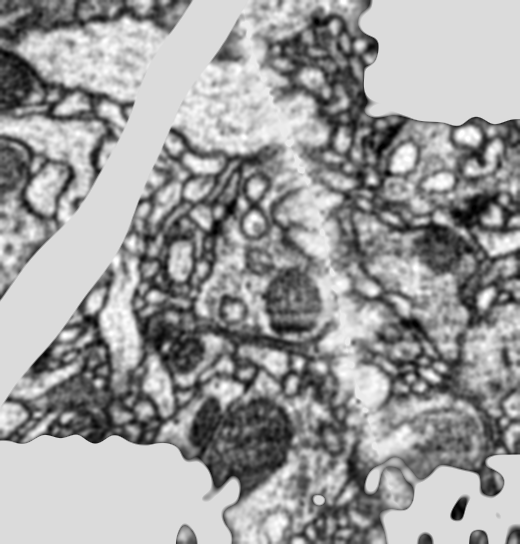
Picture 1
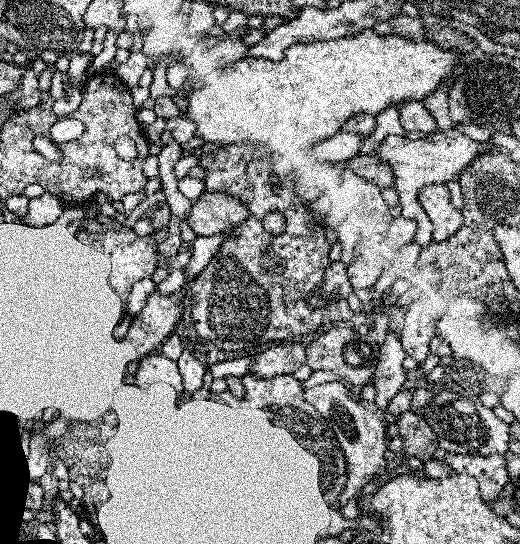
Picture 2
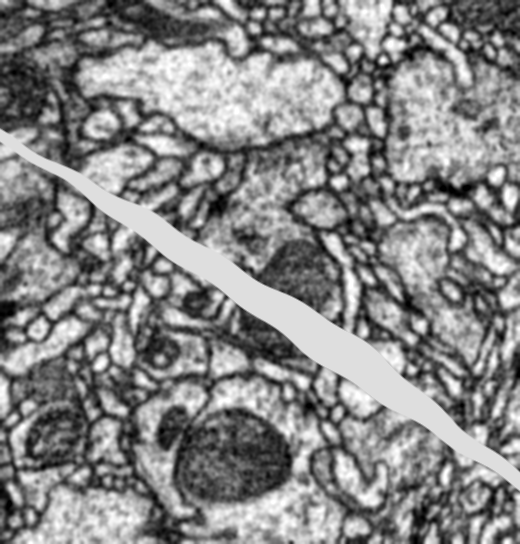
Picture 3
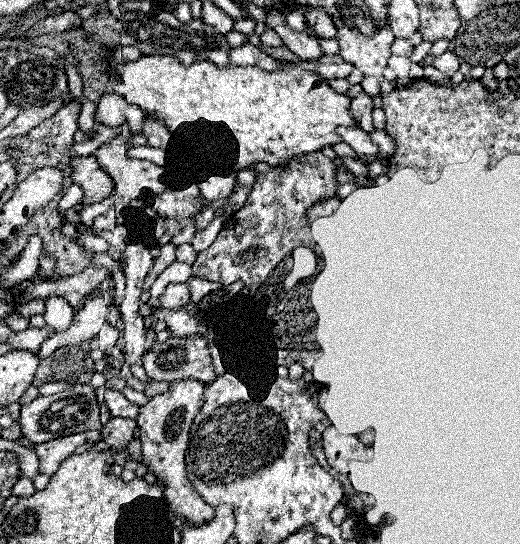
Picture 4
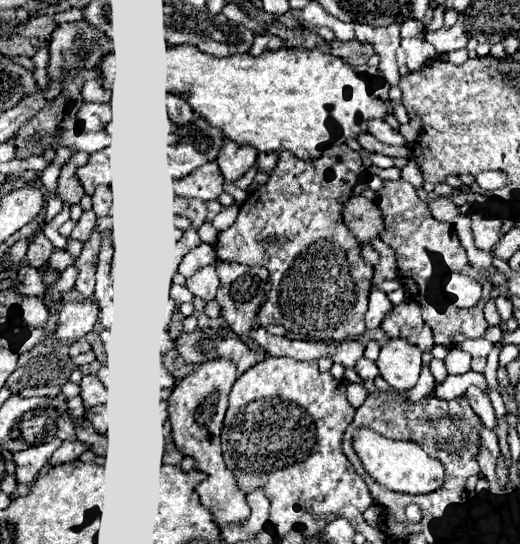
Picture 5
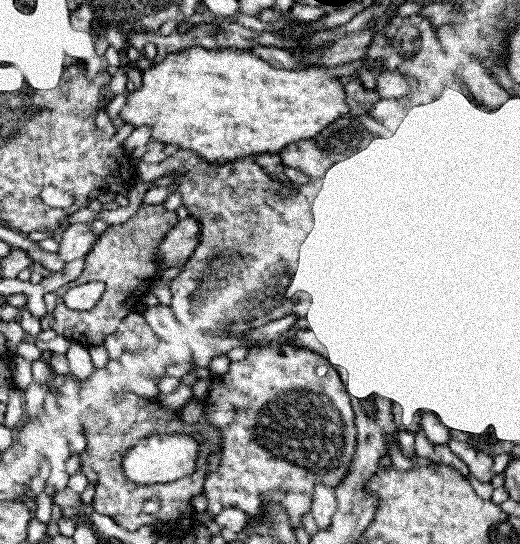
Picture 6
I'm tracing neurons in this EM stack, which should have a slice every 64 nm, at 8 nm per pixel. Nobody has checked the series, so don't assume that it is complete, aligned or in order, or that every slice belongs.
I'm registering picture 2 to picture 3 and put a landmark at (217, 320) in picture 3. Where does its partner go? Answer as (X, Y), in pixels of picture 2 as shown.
(298, 316)

